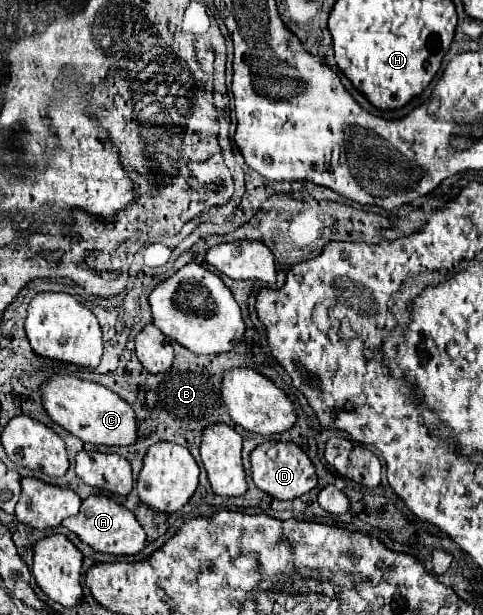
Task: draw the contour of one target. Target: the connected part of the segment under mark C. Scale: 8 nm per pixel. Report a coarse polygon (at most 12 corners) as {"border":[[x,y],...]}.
{"border":[[76,376],[42,386],[50,418],[88,444],[130,446],[134,410]]}

